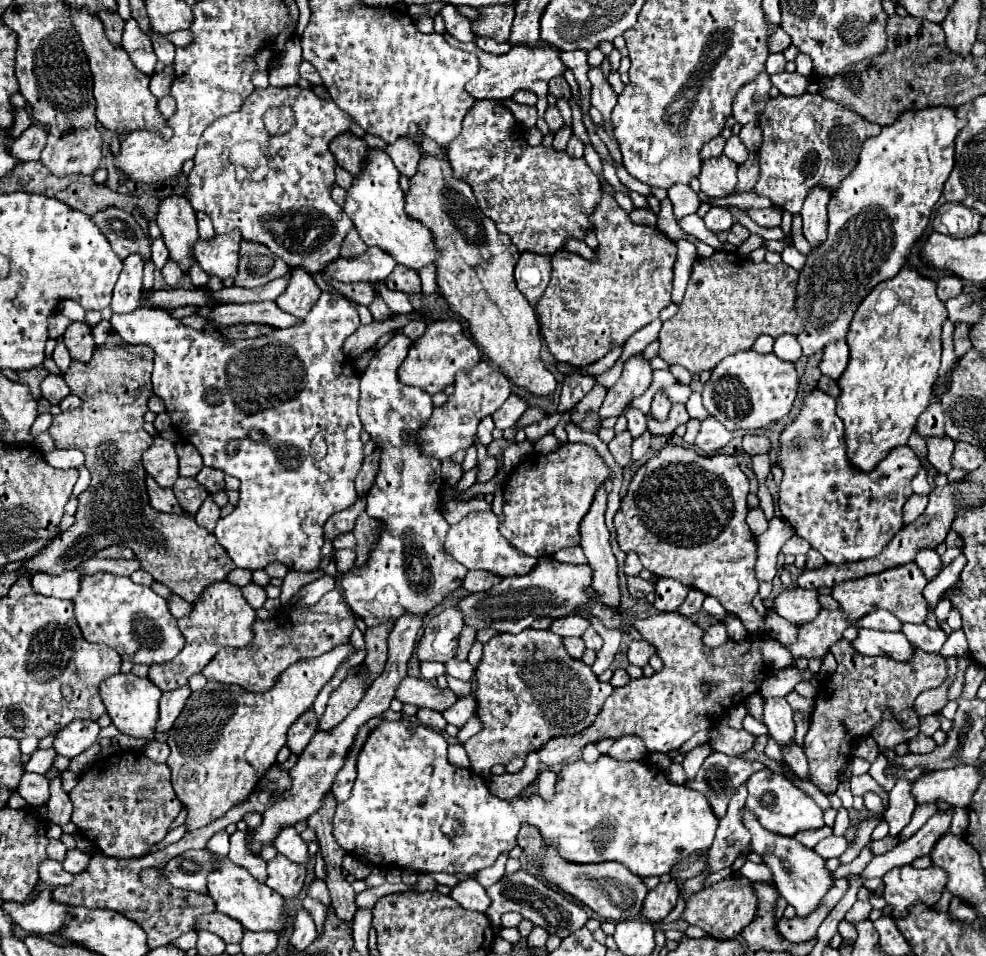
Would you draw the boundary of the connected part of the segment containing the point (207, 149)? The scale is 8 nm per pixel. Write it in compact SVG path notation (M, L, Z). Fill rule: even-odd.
M255 88L237 112L221 116L203 132L193 158L195 166L187 176L187 198L193 210L207 212L217 234L239 228L243 240L267 246L287 266L305 268L307 272L321 272L331 260L337 260L343 238L353 228L349 216L345 216L345 212L331 198L337 160L329 152L331 140L349 132L353 122L355 120L349 112L337 108L333 100L319 98L309 88ZM303 230L309 230L309 242L293 240L299 238L295 232ZM283 232L285 238L291 240L275 242Z

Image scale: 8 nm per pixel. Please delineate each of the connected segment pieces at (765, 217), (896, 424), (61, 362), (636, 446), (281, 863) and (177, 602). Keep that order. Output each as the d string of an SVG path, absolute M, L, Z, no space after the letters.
M771 206L771 208L765 208L765 210L749 210L747 216L757 222L759 226L765 226L765 228L773 228L773 226L781 226L781 214L783 210L777 208L777 206Z
M903 266L895 278L881 282L869 292L849 324L847 344L851 358L843 376L837 380L841 388L841 396L837 398L837 416L845 424L849 462L861 472L871 472L895 446L907 444L919 414L931 402L931 388L939 376L941 326L947 320L945 304L937 298L935 286L937 284L933 280L919 276L909 266Z
M57 342L57 348L55 348L55 352L53 352L53 356L51 356L53 360L55 360L55 364L65 372L67 368L69 368L69 364L71 364L71 358L69 358L69 352L67 352L67 346L63 344L63 342Z
M645 432L641 438L637 438L633 442L633 456L631 456L631 460L633 462L639 462L649 452L649 446L651 446L651 434Z
M277 854L275 860L267 862L265 884L289 900L301 892L301 888L305 884L305 876L307 876L307 872L303 866L297 866L293 862L285 860L285 856Z
M171 596L171 600L169 600L169 610L171 610L171 614L173 614L175 618L181 618L181 616L187 616L187 614L193 610L193 604L181 600L179 596Z

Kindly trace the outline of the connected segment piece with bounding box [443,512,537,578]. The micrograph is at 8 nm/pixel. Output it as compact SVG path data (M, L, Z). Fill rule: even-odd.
M471 512L461 522L453 524L447 532L445 552L449 552L457 562L461 562L467 570L487 570L495 576L509 578L509 576L525 576L533 570L537 564L537 558L525 556L523 552L517 552L499 532L499 522L493 512Z

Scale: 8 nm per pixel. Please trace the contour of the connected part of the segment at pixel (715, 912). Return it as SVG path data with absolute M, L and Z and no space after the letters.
M733 872L725 880L715 882L703 890L691 894L689 898L685 898L685 910L683 910L681 918L687 924L707 930L711 936L715 936L719 940L731 940L731 938L737 938L741 934L741 930L755 918L755 912L757 912L757 896L753 892L751 882L747 878L743 878L741 874Z

